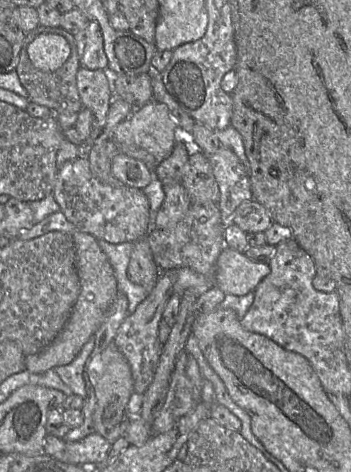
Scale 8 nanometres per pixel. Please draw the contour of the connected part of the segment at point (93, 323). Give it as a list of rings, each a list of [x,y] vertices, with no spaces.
[[[75,231],[72,238],[76,248],[76,271],[80,281],[80,293],[71,315],[57,337],[40,352],[25,357],[25,367],[32,373],[41,373],[70,364],[83,345],[95,334],[111,303],[118,294],[117,280],[107,255],[98,240],[87,232]]]

